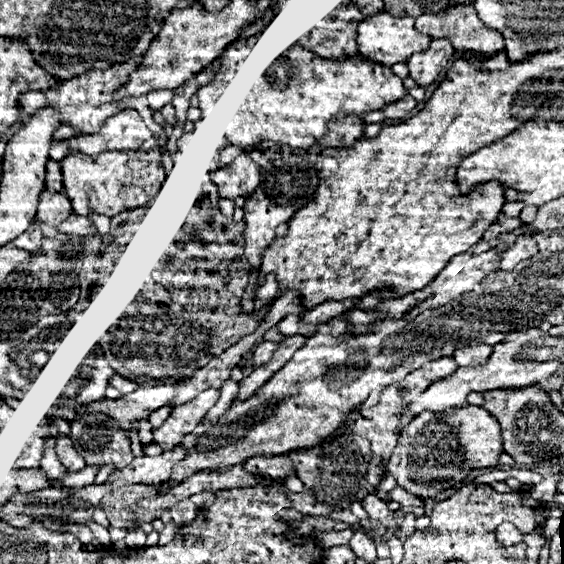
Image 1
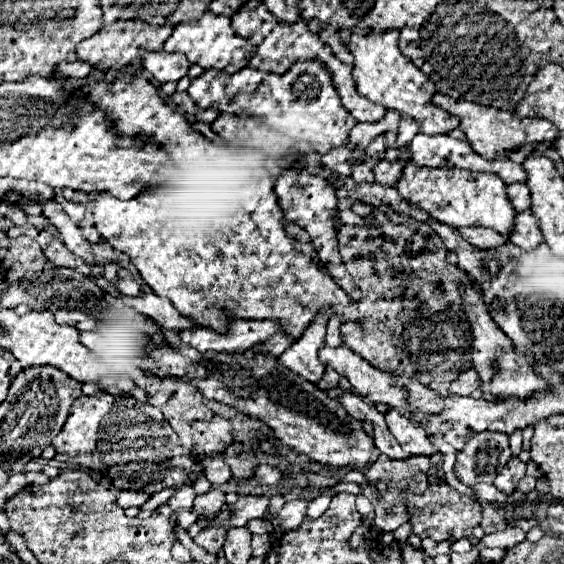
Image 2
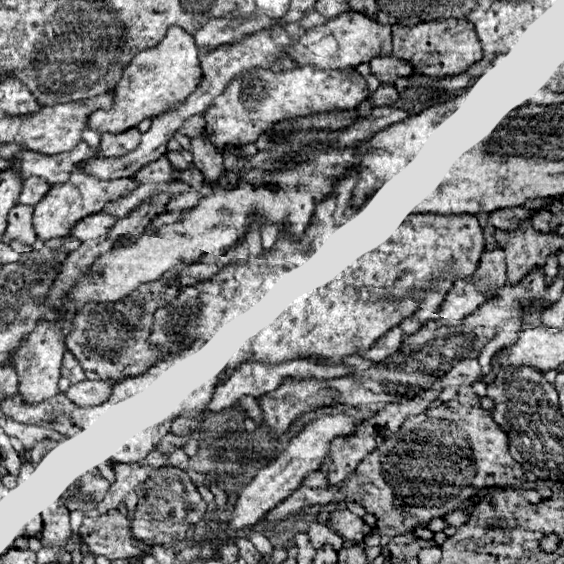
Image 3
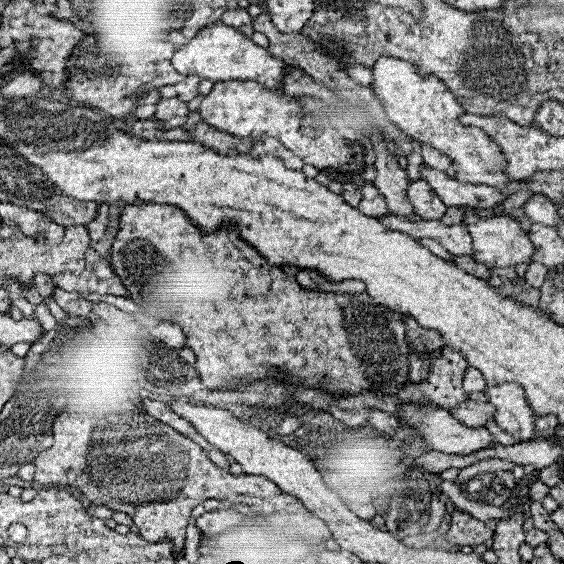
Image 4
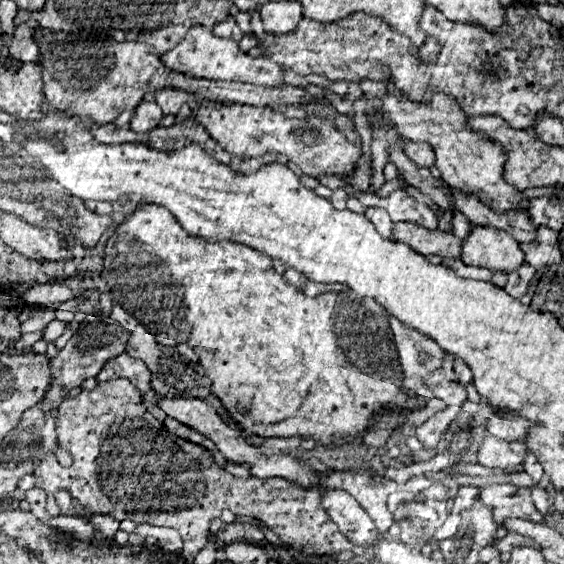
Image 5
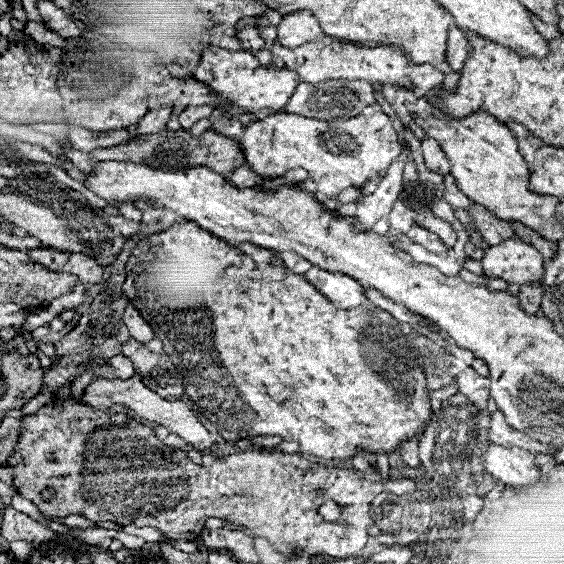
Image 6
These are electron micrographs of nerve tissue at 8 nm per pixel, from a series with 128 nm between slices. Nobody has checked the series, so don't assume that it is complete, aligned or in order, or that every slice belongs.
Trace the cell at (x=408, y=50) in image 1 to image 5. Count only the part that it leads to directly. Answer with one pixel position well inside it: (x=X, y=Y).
(x=202, y=56)

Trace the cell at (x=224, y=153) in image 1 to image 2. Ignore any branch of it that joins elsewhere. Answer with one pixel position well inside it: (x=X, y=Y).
(x=361, y=173)

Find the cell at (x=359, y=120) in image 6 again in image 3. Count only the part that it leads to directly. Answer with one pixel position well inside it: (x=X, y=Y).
(x=258, y=99)

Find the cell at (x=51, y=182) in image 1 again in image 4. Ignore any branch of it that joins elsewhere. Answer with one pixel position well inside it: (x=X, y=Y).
(x=540, y=210)

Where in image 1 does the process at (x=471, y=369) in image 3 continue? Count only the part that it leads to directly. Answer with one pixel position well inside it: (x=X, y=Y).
(x=465, y=357)

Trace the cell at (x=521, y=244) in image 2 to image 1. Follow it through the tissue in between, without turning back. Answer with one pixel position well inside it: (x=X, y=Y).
(x=53, y=208)

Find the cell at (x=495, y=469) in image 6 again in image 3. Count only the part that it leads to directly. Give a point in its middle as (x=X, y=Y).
(x=132, y=445)

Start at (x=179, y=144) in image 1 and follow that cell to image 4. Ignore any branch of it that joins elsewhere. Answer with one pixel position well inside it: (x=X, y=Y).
(x=429, y=205)

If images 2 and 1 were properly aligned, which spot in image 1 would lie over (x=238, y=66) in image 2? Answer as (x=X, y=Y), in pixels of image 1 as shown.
(x=348, y=71)

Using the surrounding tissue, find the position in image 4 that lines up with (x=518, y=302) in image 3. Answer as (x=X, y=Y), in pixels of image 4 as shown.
(x=68, y=286)

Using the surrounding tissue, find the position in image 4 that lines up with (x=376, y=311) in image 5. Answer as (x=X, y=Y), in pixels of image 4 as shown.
(x=391, y=314)

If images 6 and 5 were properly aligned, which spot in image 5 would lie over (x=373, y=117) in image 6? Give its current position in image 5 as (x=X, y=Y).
(x=358, y=114)

